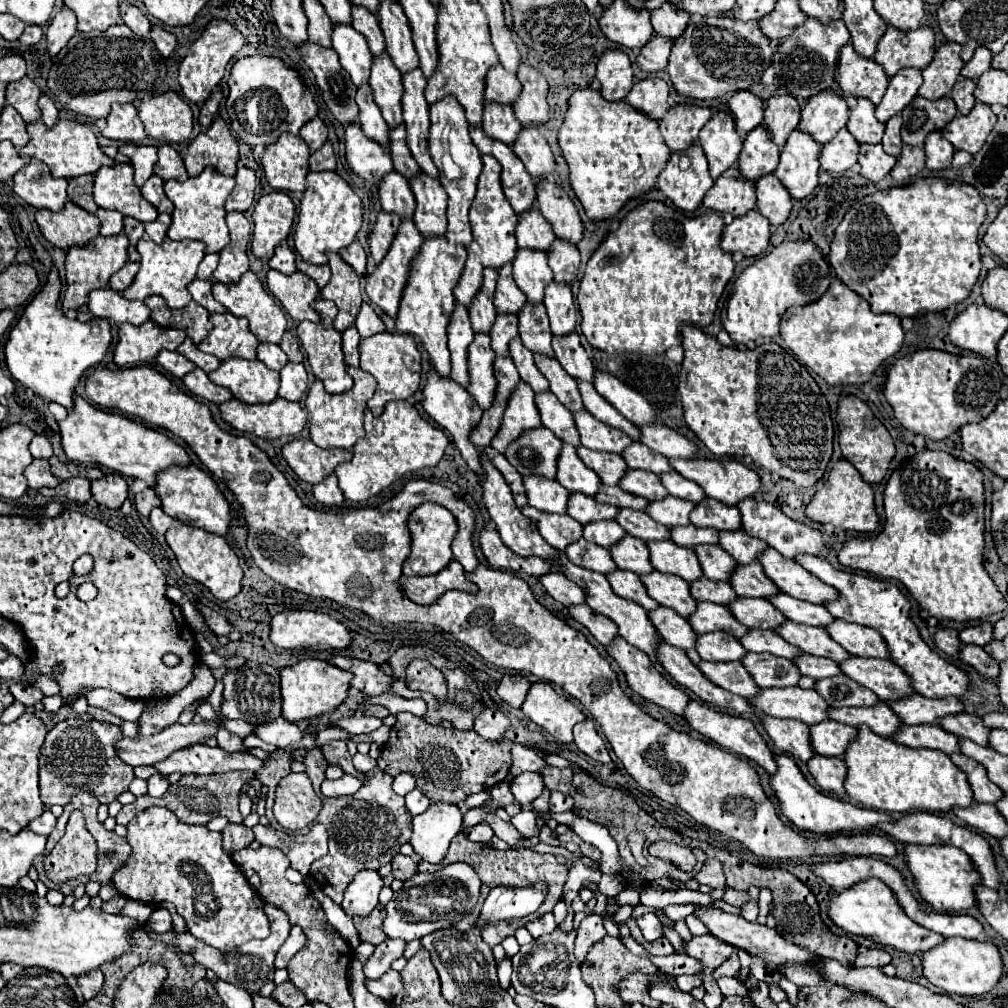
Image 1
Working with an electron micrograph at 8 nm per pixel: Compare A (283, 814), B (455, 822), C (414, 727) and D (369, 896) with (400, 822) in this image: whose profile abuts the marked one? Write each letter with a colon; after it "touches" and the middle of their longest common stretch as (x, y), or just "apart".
A: touches (320, 808)
B: touches (411, 829)
C: touches (385, 771)
D: touches (353, 879)

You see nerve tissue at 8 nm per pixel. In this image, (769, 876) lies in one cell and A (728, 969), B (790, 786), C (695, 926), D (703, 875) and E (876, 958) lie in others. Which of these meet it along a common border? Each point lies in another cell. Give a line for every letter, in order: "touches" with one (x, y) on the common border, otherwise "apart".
A: apart
B: apart
C: apart
D: touches (721, 868)
E: touches (856, 956)

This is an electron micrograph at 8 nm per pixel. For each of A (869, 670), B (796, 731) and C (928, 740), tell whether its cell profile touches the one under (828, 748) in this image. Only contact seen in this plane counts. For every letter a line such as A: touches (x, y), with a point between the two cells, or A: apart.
A: apart
B: touches (810, 740)
C: apart

